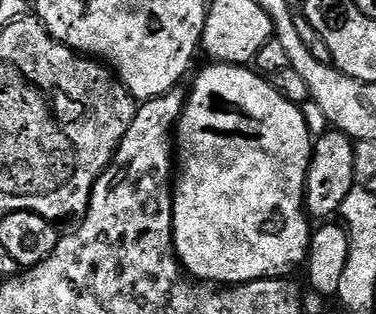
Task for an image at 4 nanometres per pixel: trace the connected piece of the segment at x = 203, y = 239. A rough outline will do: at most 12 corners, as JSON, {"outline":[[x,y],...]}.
{"outline":[[242,65],[177,126],[175,256],[283,279],[311,250],[313,134]]}

